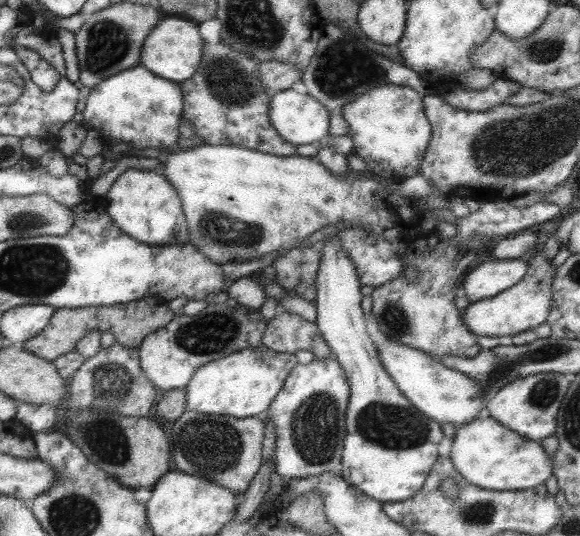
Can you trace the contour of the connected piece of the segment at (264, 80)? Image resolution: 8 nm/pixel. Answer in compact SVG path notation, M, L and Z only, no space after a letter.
M269 60L259 63L259 77L263 87L272 97L278 91L289 89L294 82L301 80L303 70L290 63Z

